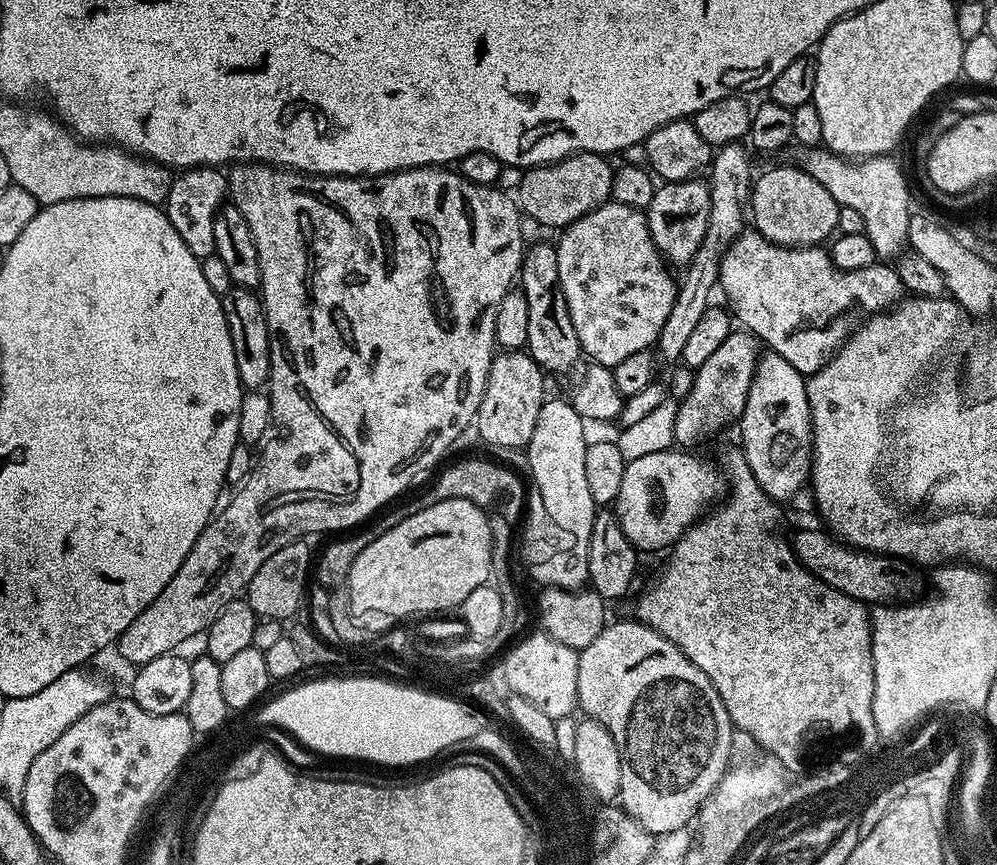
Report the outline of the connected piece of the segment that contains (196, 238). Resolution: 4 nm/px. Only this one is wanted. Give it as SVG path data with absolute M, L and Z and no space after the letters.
M216 166L189 168L181 171L173 179L166 201L169 228L178 230L178 234L182 238L182 242L186 242L190 254L197 256L200 261L215 253L214 218L230 196L228 176L220 172L223 171Z

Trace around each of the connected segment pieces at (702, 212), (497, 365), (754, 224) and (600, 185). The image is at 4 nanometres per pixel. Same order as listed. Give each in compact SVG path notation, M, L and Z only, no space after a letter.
M707 179L673 180L657 187L650 206L646 209L648 229L654 246L669 265L686 266L694 258L702 238L706 238L706 226L710 218L710 190Z
M504 350L493 355L490 374L476 411L475 427L481 438L501 450L504 447L524 448L533 436L538 413L544 405L546 373L534 358L524 350Z
M800 166L768 168L761 176L759 173L755 177L750 189L751 227L782 248L823 245L823 240L827 241L837 231L840 210L841 207L830 194L830 190L826 190L822 182L818 182Z
M580 152L572 153L558 163L543 164L527 169L516 191L516 200L520 210L542 226L556 228L555 230L568 227L578 218L592 213L598 206L611 199L615 169L613 165L610 166L609 162L610 160L605 156L596 155L593 152Z

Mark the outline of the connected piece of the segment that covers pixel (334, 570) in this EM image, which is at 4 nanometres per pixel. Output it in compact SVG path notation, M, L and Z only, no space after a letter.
M460 460L457 464L450 465L449 468L441 467L440 477L421 496L416 496L413 500L405 499L400 502L405 502L405 504L397 503L389 507L387 511L377 515L371 521L372 528L364 526L353 531L356 532L353 536L344 534L333 539L336 540L333 544L325 543L318 556L318 568L320 564L320 584L328 591L328 604L334 606L340 600L344 600L344 595L348 593L348 585L346 584L343 588L340 588L340 585L346 582L352 563L356 561L358 554L362 554L362 550L366 550L366 546L370 546L370 542L386 534L390 526L398 526L402 518L410 518L410 514L418 514L418 510L426 510L426 506L434 506L434 502L446 502L446 498L466 498L466 502L474 502L485 510L491 509L493 513L502 515L511 522L519 521L525 515L526 489L524 490L524 484L511 472L511 467L493 460Z

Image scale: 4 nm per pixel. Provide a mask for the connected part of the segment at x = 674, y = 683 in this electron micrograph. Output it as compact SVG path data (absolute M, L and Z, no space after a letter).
M635 618L629 620L620 620L617 624L612 622L605 623L602 634L590 642L590 646L579 649L578 660L578 682L577 682L577 705L579 711L587 719L597 720L613 735L614 742L617 743L618 755L621 759L621 788L618 797L619 807L623 808L628 815L632 816L653 837L666 834L668 831L676 831L679 828L688 828L693 823L694 817L702 808L708 796L716 787L718 782L723 778L723 772L729 765L729 760L733 754L731 750L732 736L734 733L732 719L726 714L726 706L722 706L722 698L714 690L710 678L674 646L662 634L658 634L653 628L648 628L645 624L640 623Z

